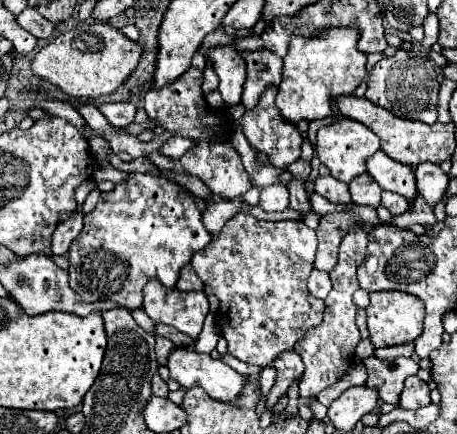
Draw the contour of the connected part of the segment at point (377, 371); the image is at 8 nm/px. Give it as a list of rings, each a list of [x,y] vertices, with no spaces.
[[[377,356],[363,358],[367,368],[367,382],[365,386],[375,388],[379,398],[391,406],[399,406],[399,394],[403,390],[403,382],[407,376],[419,372],[419,364],[411,358],[397,358],[397,360],[379,360]]]

